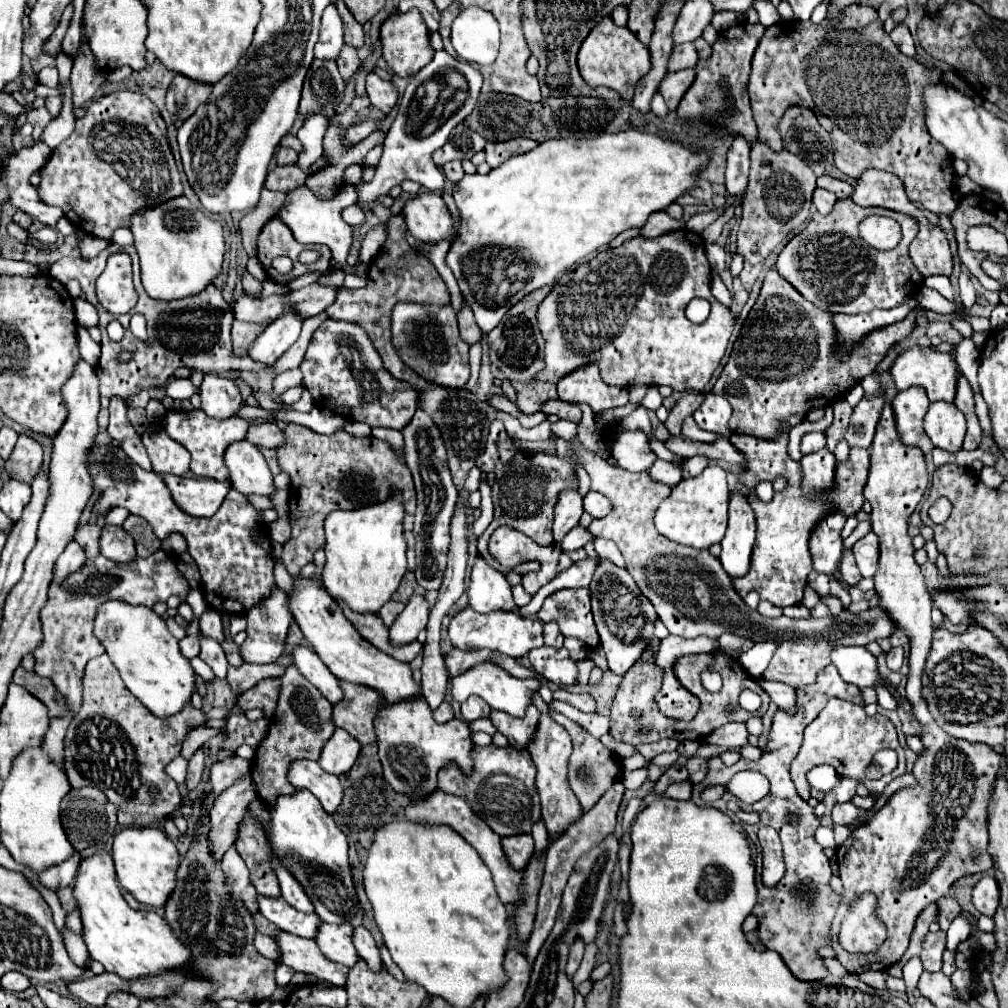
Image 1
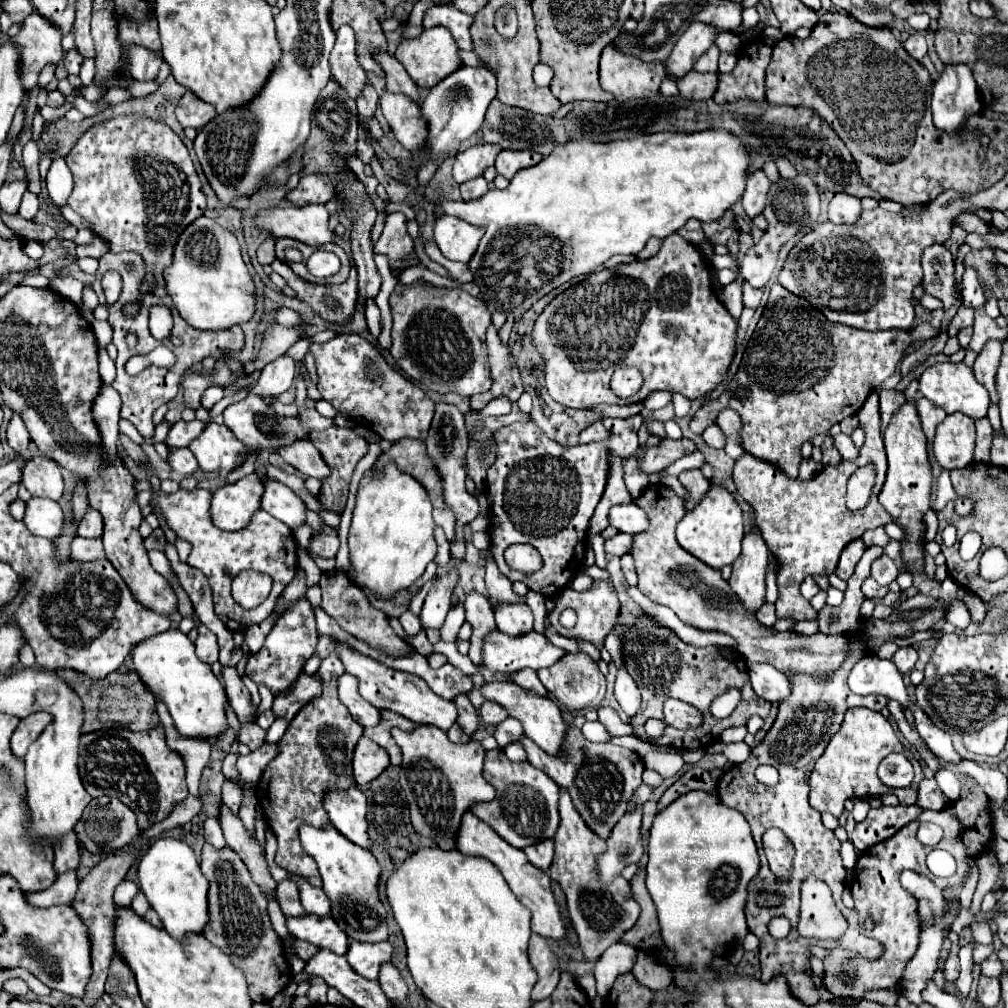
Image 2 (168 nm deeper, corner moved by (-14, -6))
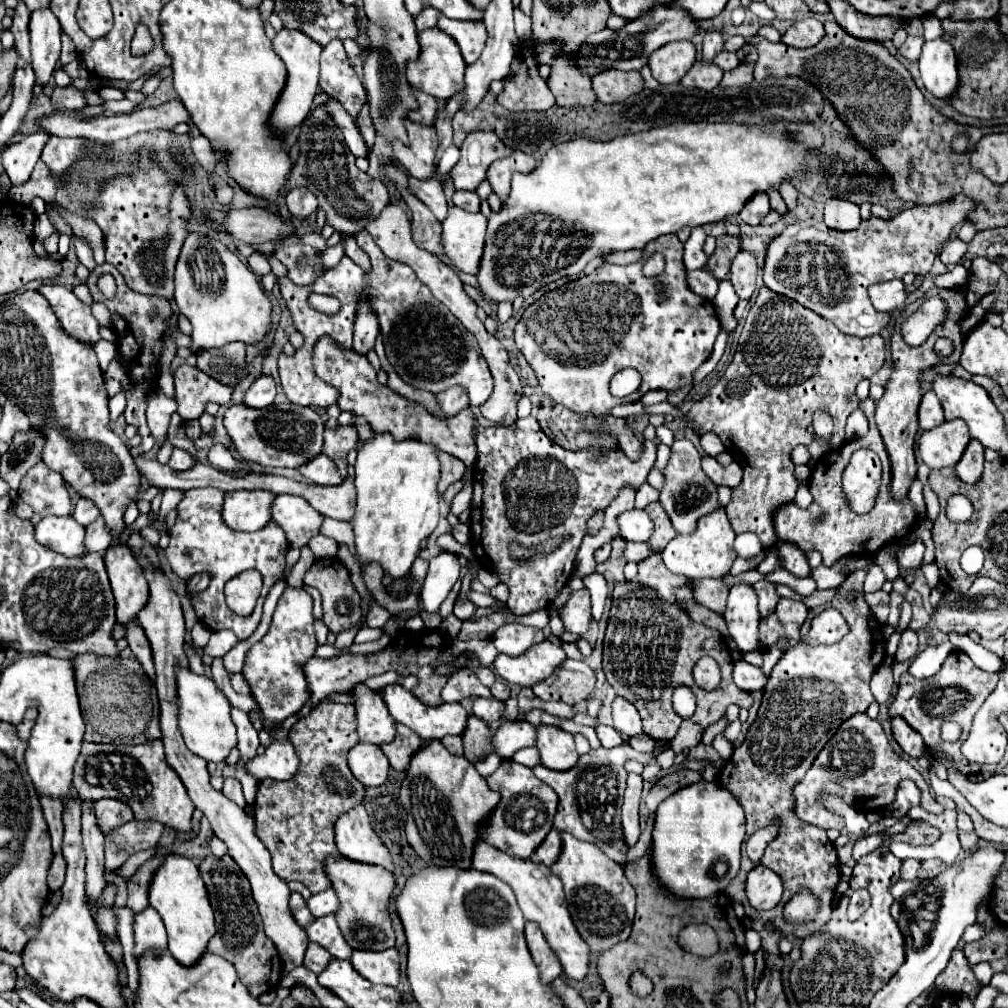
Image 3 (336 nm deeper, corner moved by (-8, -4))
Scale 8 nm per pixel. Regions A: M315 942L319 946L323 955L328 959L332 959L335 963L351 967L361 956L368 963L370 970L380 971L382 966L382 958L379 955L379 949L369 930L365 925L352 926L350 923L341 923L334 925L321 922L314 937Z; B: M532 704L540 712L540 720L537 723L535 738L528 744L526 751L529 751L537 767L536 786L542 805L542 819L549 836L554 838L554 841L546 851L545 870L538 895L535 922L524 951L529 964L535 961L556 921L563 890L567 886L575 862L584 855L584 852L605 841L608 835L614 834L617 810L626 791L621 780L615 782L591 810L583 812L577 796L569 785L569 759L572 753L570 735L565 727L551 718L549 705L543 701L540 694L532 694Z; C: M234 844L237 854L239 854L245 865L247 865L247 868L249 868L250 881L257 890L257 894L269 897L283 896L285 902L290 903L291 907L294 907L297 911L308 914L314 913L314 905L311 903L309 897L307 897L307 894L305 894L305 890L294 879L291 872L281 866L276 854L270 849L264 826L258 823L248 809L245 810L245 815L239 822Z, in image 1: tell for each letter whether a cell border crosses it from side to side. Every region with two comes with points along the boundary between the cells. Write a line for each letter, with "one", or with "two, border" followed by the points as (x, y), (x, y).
A: two, border (353, 926), (351, 940), (354, 948), (360, 955)
B: two, border (583, 812), (562, 833), (554, 838)
C: two, border (273, 853), (270, 861), (281, 895)

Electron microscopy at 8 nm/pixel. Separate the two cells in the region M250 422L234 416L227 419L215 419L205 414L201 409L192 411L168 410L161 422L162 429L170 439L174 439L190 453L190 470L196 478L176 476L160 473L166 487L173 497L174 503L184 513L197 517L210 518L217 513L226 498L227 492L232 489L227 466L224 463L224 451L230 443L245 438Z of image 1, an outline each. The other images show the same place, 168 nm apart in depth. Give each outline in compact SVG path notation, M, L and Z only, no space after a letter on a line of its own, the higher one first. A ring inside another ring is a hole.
M201 409L192 411L168 410L161 422L162 429L170 439L174 439L190 453L190 470L196 478L230 480L229 471L224 463L224 451L230 443L245 438L250 422L234 416L227 419L215 419Z
M160 473L166 487L173 497L174 503L184 513L197 517L210 518L217 513L232 489L230 480L194 478Z

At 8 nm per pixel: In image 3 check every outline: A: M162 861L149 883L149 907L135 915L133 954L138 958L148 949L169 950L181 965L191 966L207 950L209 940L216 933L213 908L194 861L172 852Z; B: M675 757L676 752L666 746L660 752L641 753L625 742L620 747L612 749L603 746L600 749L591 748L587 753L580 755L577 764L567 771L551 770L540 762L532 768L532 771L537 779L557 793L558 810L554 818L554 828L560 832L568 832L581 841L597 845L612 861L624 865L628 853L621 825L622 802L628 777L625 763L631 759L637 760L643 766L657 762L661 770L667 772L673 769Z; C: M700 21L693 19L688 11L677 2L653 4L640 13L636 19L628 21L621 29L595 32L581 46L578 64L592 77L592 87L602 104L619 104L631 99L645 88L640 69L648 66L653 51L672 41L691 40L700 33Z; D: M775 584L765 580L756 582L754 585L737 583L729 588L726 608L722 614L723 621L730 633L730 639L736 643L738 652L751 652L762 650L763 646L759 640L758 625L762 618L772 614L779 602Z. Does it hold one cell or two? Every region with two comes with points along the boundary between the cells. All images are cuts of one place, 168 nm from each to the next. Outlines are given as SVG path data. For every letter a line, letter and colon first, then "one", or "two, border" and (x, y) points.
A: two, border (149, 906), (162, 920), (168, 949)
B: one
C: two, border (639, 70), (607, 68), (600, 70), (592, 78)
D: two, border (752, 585), (757, 602), (761, 618)

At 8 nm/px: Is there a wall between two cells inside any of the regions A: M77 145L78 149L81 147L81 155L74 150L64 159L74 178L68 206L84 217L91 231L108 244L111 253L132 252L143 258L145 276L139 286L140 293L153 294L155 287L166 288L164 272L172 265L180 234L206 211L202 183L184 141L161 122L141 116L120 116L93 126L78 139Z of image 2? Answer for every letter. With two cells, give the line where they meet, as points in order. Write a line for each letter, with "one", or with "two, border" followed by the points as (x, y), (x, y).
A: one

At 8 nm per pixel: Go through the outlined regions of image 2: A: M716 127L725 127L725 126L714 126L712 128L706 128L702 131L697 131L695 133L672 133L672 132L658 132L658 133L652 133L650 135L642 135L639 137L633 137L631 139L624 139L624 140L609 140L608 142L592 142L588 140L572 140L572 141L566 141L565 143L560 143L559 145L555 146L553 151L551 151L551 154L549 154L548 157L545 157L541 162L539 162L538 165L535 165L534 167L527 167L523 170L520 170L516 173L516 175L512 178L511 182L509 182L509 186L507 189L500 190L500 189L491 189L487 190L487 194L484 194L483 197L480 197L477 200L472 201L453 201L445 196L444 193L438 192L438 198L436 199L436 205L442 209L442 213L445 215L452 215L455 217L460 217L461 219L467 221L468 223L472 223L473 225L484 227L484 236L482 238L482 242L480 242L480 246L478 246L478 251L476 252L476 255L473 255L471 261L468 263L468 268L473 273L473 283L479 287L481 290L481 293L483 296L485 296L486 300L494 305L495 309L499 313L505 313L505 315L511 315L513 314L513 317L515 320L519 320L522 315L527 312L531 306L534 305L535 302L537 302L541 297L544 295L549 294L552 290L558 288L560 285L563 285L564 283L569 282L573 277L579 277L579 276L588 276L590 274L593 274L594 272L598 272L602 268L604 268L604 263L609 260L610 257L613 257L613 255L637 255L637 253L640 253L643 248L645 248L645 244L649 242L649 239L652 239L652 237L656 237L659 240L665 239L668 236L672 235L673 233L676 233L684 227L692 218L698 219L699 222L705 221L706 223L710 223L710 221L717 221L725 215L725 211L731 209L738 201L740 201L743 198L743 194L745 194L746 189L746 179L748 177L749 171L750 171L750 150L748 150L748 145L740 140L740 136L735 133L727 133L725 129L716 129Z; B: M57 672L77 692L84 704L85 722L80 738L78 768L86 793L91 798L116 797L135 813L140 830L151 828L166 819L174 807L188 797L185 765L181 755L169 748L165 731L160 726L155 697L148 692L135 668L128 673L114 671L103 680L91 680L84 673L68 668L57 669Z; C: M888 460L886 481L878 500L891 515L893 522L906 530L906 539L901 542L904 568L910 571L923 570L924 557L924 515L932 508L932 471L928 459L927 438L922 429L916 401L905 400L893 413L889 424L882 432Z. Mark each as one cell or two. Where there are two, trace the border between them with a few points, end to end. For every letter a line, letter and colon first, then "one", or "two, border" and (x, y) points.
A: one
B: two, border (159, 726), (146, 731), (116, 727), (112, 730), (100, 729), (82, 734)
C: one

